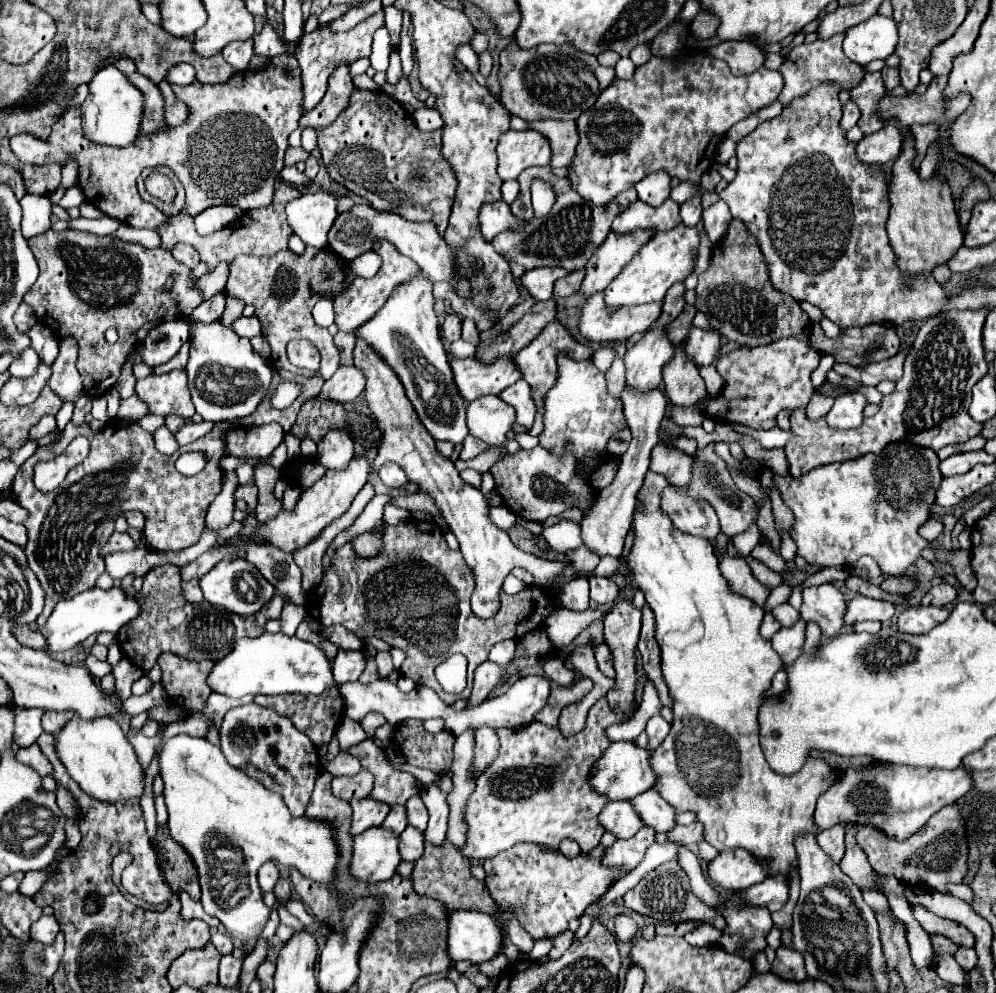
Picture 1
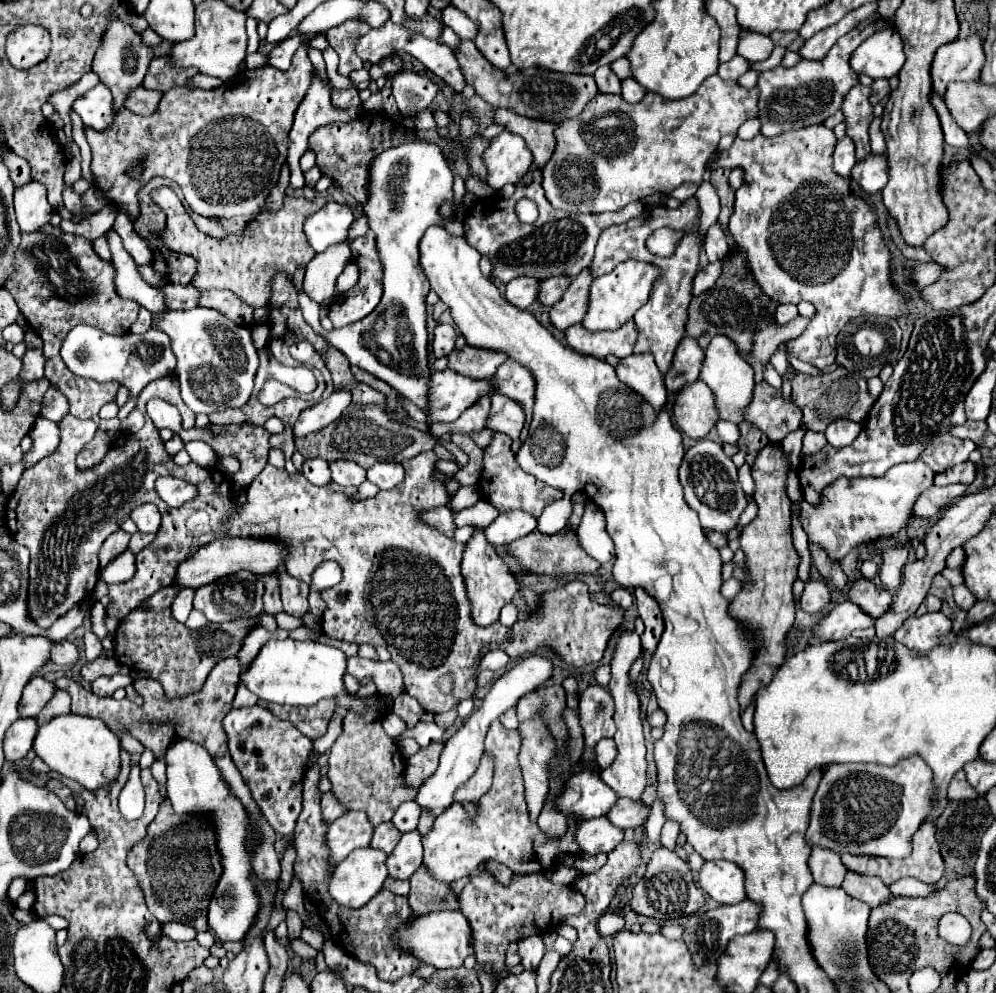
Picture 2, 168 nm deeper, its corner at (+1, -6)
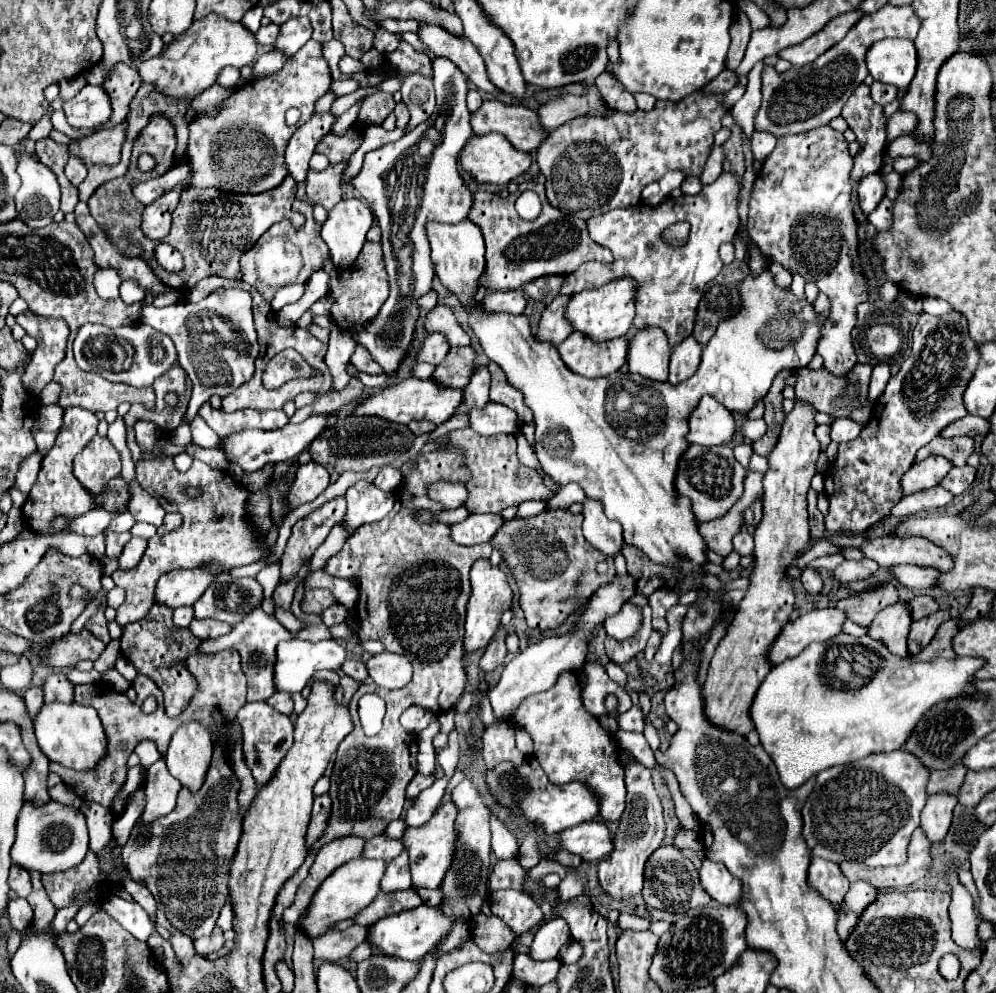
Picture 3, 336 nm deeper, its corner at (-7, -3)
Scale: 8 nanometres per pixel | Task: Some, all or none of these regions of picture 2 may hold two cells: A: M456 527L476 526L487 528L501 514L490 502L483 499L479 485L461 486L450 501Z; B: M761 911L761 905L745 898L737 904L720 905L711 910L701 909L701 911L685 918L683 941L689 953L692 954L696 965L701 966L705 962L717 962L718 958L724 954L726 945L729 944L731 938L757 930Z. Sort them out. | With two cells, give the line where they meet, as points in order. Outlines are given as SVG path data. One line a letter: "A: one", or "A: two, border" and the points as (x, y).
A: two, border (482, 499), (467, 507), (453, 513)
B: one

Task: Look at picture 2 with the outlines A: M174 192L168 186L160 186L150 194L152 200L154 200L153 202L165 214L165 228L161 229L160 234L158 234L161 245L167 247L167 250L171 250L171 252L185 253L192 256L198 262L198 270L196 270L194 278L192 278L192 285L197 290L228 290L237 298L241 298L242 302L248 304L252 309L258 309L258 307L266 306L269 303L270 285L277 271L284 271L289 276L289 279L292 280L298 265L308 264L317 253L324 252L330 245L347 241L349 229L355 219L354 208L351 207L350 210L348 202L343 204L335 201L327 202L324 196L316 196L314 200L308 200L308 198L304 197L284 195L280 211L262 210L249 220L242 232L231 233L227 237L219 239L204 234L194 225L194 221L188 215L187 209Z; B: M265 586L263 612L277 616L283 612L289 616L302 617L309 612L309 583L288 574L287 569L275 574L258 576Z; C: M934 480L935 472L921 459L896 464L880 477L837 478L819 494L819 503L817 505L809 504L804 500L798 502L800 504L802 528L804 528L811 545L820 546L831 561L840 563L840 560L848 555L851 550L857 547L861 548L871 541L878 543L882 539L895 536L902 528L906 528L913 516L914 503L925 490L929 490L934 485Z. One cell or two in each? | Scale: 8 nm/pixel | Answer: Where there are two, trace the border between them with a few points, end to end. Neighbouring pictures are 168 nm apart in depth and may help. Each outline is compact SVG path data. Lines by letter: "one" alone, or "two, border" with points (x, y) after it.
A: two, border (327, 202), (322, 203), (302, 224), (307, 244), (316, 253)
B: two, border (274, 574), (278, 582), (278, 591), (283, 611)
C: one

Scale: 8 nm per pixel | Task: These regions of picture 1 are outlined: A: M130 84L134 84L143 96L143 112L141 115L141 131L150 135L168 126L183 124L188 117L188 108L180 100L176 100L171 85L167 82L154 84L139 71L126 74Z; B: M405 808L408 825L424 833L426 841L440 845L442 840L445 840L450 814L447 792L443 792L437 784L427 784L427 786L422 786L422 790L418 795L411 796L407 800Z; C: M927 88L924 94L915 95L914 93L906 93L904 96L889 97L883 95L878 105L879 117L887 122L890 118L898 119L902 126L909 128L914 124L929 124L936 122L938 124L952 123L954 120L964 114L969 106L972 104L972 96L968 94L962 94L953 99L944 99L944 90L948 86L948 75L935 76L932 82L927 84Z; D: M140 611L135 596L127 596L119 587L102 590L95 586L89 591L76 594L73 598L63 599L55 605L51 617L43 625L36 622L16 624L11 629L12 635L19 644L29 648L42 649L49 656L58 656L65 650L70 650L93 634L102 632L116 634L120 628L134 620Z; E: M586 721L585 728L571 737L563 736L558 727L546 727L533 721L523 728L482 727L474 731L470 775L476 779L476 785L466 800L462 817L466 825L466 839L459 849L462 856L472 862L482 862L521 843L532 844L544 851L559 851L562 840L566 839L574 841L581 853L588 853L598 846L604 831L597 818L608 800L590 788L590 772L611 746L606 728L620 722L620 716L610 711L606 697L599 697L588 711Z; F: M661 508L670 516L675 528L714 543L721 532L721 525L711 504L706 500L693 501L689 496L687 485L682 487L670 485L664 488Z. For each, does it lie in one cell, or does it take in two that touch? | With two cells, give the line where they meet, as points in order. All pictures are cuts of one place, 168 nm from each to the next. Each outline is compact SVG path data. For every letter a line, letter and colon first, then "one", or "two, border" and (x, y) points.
A: two, border (158, 85), (157, 87), (163, 101), (163, 117), (168, 125)
B: two, border (418, 794), (427, 812), (427, 823), (423, 830), (424, 832)
C: one
D: two, border (28, 624), (30, 629), (36, 631), (44, 638), (44, 649)
E: two, border (495, 729), (494, 732), (499, 740), (496, 758), (489, 767), (475, 778)
F: one

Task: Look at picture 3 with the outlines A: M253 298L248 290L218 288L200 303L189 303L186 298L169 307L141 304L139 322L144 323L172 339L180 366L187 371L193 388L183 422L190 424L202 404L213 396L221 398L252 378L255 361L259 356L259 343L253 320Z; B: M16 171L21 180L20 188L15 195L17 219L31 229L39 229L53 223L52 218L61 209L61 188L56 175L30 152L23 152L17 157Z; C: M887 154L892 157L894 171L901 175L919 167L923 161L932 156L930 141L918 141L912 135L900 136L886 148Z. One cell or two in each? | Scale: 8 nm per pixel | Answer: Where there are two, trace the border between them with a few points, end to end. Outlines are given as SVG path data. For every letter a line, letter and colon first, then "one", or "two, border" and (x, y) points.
A: one
B: one
C: two, border (893, 158), (897, 156), (915, 156), (920, 162)

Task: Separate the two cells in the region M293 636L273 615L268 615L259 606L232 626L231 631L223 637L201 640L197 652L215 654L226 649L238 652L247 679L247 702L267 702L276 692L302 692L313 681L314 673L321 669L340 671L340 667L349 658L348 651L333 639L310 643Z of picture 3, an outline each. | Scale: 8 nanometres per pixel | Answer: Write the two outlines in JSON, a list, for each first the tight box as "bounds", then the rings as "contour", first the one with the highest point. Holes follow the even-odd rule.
[{"bounds":[197,607,293,702],"contour":[[[262,607],[250,611],[239,623],[232,626],[231,631],[214,640],[201,640],[197,652],[200,654],[215,654],[230,649],[238,652],[241,657],[241,666],[247,679],[247,702],[267,702],[268,698],[277,692],[273,683],[273,667],[277,659],[277,645],[281,641],[293,638],[293,633],[283,627],[273,615],[268,615]]]},{"bounds":[273,637,349,694],"contour":[[[293,637],[288,641],[281,641],[277,645],[277,659],[273,667],[273,683],[276,685],[277,692],[285,692],[285,694],[302,692],[302,689],[313,681],[312,677],[317,671],[321,669],[340,671],[340,667],[349,658],[348,654],[348,651],[333,639],[310,643]]]}]

